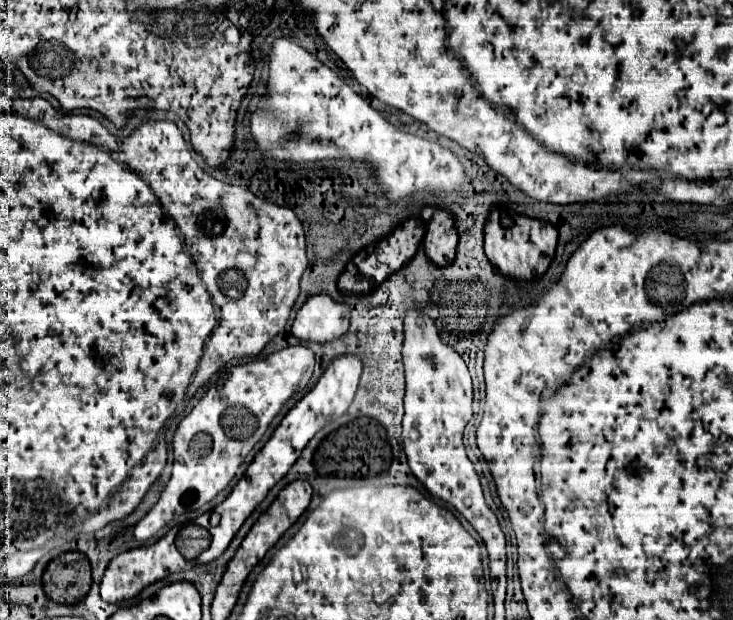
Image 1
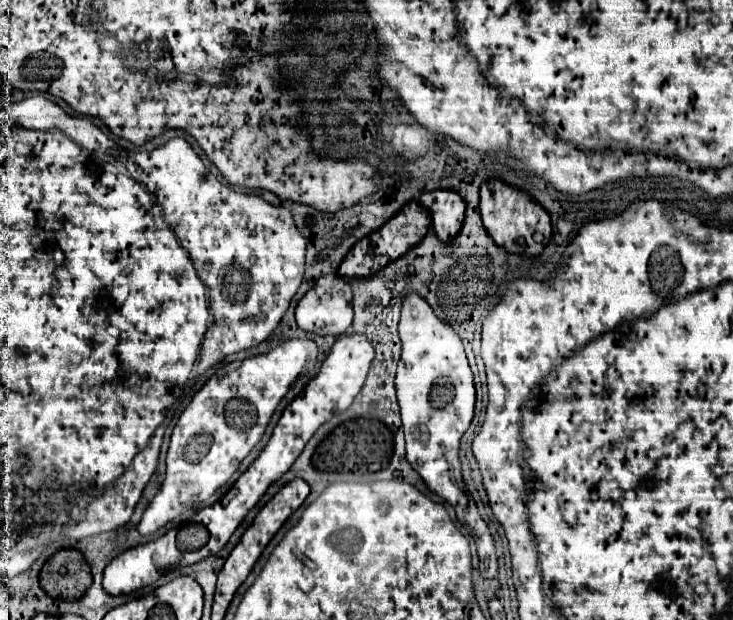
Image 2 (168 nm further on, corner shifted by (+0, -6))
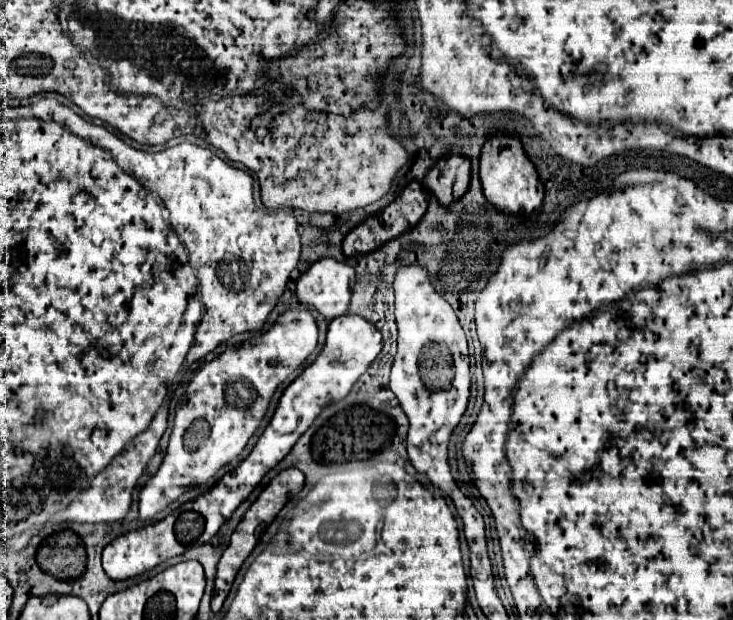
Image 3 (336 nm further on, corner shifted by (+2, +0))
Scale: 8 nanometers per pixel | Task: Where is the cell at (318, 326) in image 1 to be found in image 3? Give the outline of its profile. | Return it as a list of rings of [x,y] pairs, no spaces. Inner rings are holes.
[[[321,258],[297,280],[297,300],[333,320],[347,314],[353,284],[355,270],[349,264]]]

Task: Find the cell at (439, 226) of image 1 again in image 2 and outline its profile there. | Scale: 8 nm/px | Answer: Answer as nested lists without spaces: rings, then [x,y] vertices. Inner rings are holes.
[[[433,190],[421,194],[419,202],[429,208],[433,218],[433,228],[439,240],[449,242],[455,238],[463,224],[465,200],[457,190]]]

